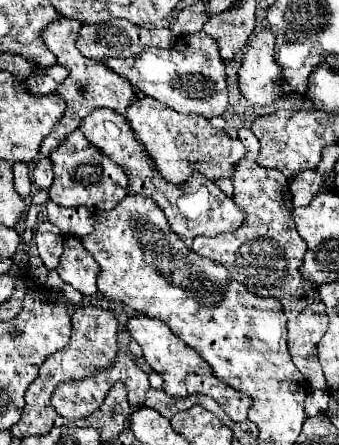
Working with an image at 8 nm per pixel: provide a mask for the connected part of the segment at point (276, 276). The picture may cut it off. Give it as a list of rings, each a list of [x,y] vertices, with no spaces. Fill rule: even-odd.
[[[238,129],[238,139],[244,143],[246,147],[246,155],[232,167],[232,183],[234,183],[234,199],[236,205],[240,209],[244,209],[246,213],[246,221],[242,223],[240,231],[234,233],[220,233],[216,237],[196,237],[192,243],[192,251],[196,251],[202,257],[208,257],[212,261],[220,261],[228,267],[230,275],[244,283],[248,287],[248,291],[258,293],[258,295],[276,295],[282,301],[284,313],[292,319],[296,319],[306,305],[314,303],[314,295],[318,291],[316,283],[312,283],[310,279],[302,277],[302,257],[306,253],[306,243],[304,239],[298,235],[294,219],[292,219],[292,195],[288,189],[288,179],[276,171],[276,169],[264,169],[260,165],[256,165],[256,155],[258,155],[258,139],[254,137],[254,133],[250,129]]]

